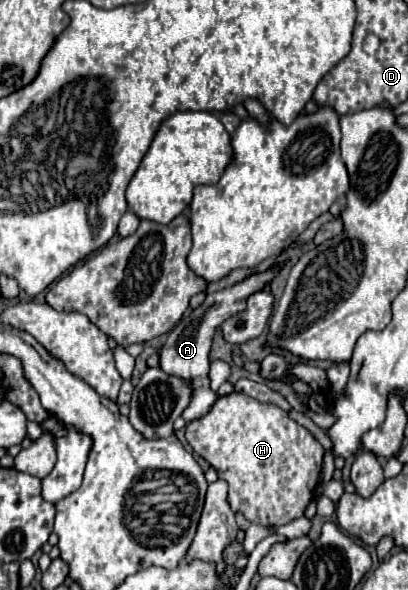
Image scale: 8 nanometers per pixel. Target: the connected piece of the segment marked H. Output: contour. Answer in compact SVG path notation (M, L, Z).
M240 392L220 396L206 416L186 424L186 440L192 450L218 472L218 478L228 482L230 508L234 512L242 512L254 524L276 526L304 516L308 504L316 496L316 488L322 482L322 444L304 426L294 422L280 406L260 402Z

